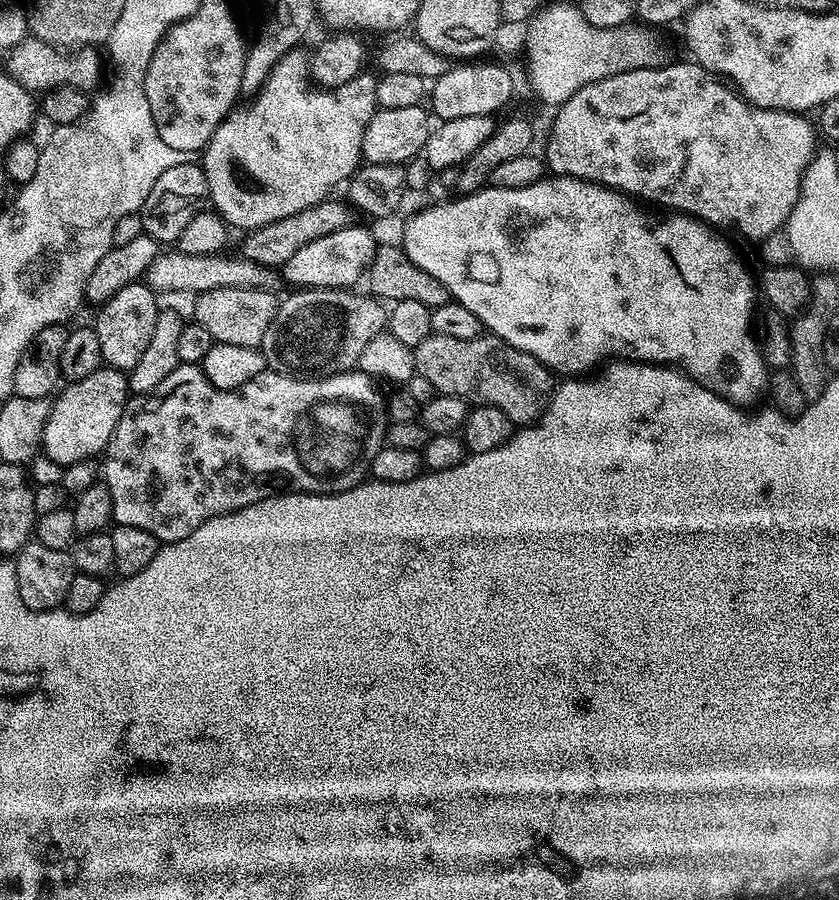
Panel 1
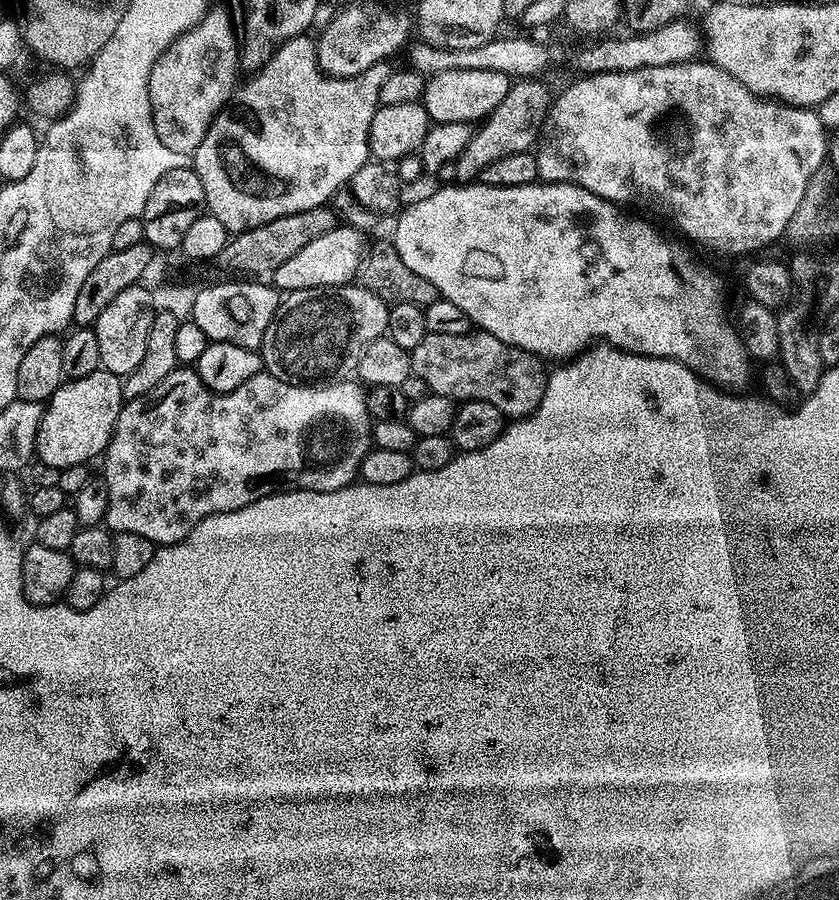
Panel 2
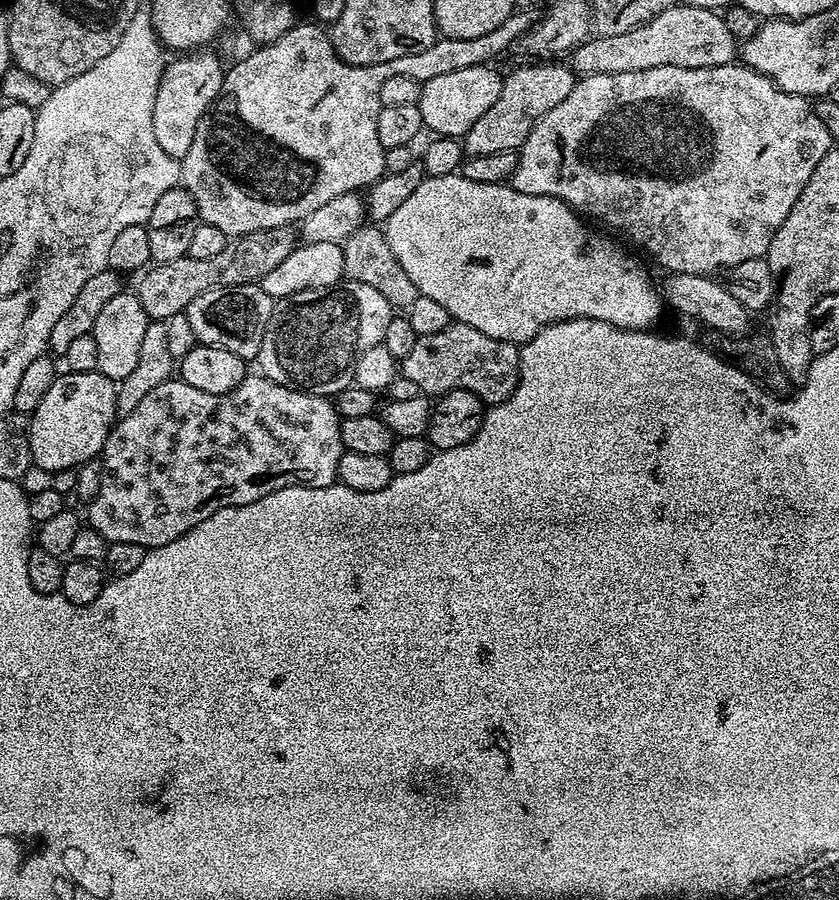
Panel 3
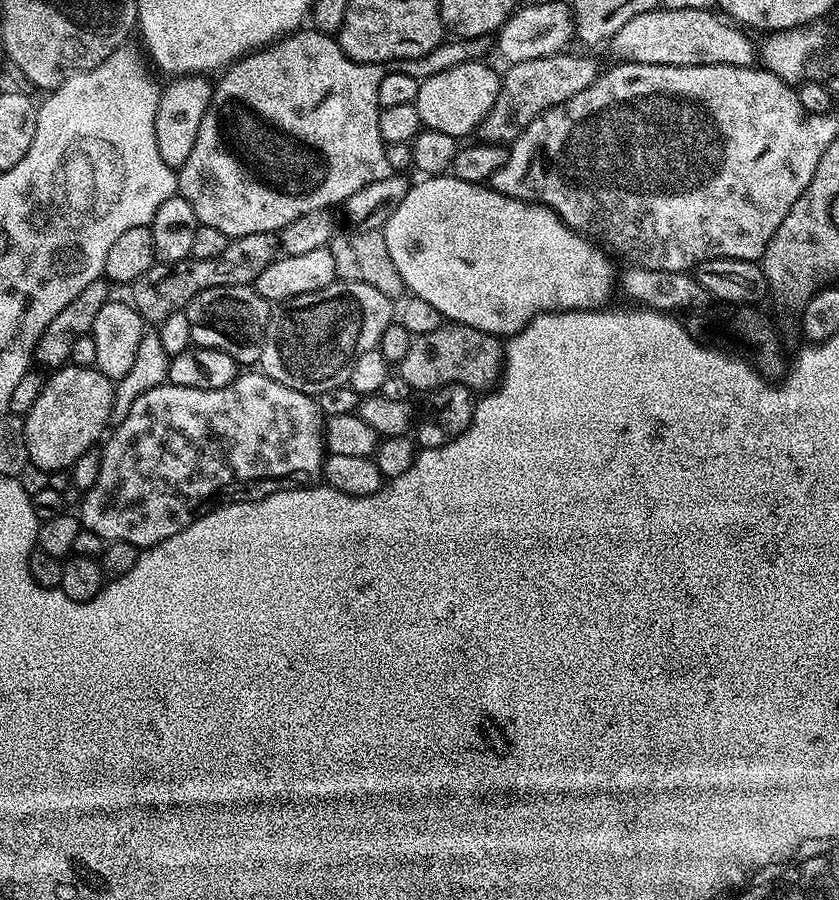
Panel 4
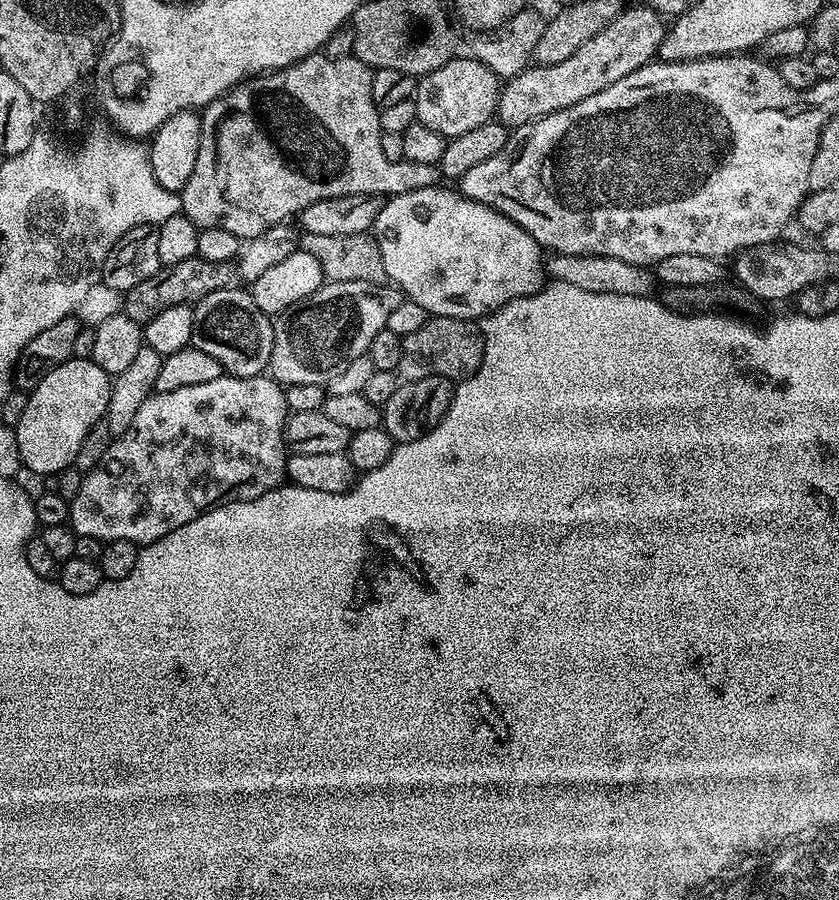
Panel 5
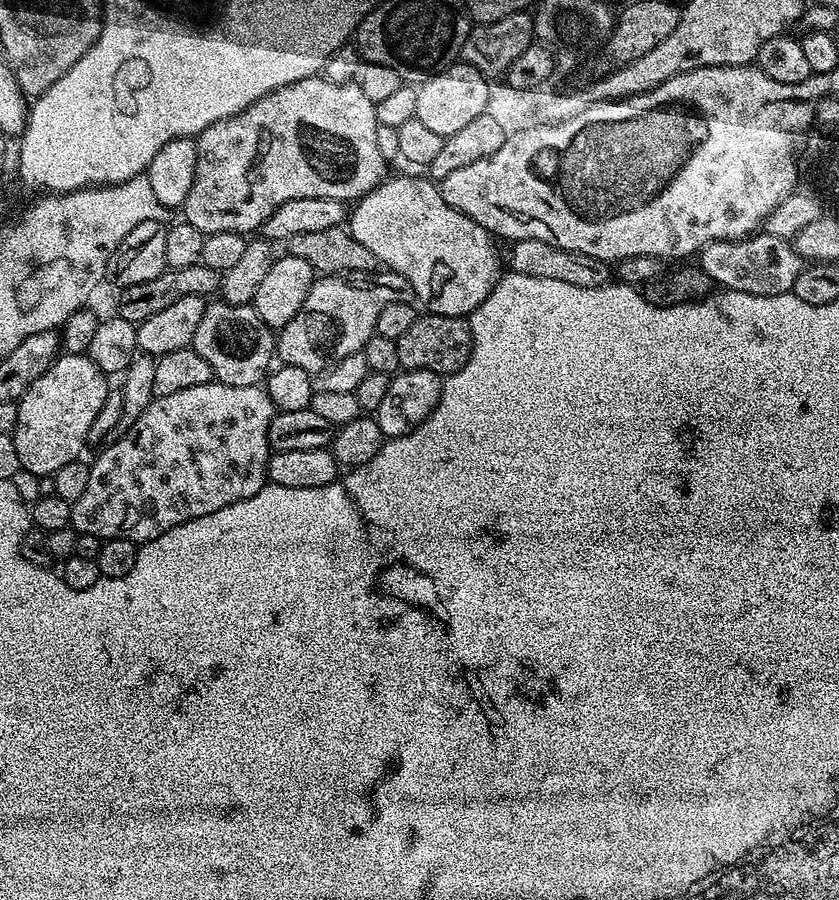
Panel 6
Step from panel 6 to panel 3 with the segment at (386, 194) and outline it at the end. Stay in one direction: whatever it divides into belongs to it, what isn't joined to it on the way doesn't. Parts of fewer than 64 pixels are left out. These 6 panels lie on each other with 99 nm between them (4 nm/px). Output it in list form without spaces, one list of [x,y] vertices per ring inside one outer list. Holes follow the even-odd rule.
[[[459,174],[428,176],[422,180],[420,188],[387,218],[386,235],[390,250],[394,250],[394,258],[402,262],[402,270],[410,274],[421,296],[434,298],[434,302],[442,302],[453,321],[468,324],[474,330],[482,330],[482,334],[490,334],[490,338],[509,340],[512,344],[522,346],[527,340],[533,340],[549,324],[557,324],[563,320],[601,320],[635,332],[651,329],[655,325],[652,323],[664,312],[664,304],[660,301],[661,289],[652,285],[647,270],[622,245],[615,244],[610,237],[595,232],[588,224],[583,224],[575,211],[579,212],[573,205],[559,200],[557,196],[524,194],[507,183],[486,186],[482,182],[470,182]]]

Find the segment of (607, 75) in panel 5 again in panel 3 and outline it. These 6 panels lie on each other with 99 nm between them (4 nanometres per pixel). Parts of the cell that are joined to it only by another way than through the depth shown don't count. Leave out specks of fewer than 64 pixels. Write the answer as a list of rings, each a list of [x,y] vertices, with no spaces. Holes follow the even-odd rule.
[[[567,63],[564,64],[524,64],[512,73],[507,73],[502,82],[502,91],[498,93],[498,102],[470,126],[462,138],[463,151],[468,156],[494,154],[497,150],[516,152],[526,138],[535,130],[536,123],[546,115],[570,90],[574,90],[577,73]]]

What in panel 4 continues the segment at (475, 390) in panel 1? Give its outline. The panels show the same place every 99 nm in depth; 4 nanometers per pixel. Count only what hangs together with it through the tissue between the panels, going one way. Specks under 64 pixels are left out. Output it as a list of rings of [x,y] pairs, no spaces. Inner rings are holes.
[[[445,322],[430,334],[414,336],[398,375],[417,393],[427,394],[444,384],[461,384],[473,390],[488,390],[497,383],[504,362],[504,348],[497,337],[474,326]]]

